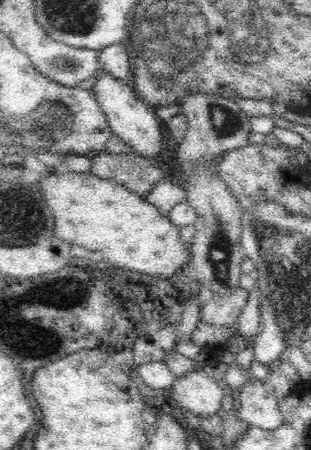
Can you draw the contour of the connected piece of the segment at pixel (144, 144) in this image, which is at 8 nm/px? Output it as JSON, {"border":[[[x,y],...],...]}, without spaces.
{"border":[[[105,74],[94,83],[90,89],[98,101],[98,105],[106,116],[112,133],[134,150],[135,154],[156,161],[164,148],[162,124],[159,116],[139,99],[131,83],[122,82],[111,74]]]}

